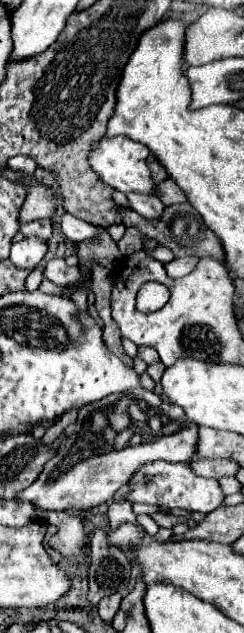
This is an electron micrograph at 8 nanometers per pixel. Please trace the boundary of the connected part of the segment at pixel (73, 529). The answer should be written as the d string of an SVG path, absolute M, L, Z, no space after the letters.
M46 512L46 522L52 522L58 526L58 534L50 540L50 546L62 556L72 558L74 562L82 564L86 560L86 532L82 526L82 520L78 514L66 514L66 512Z

